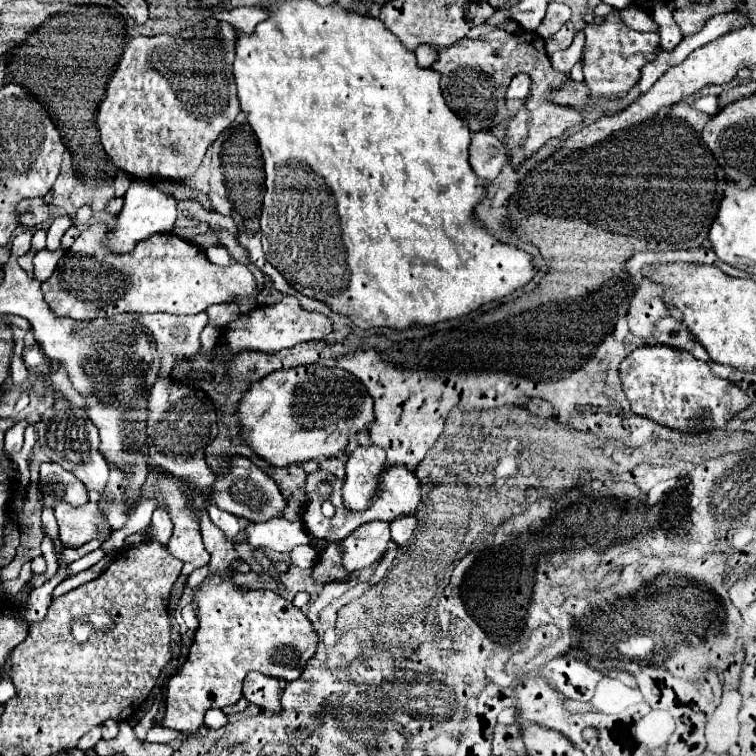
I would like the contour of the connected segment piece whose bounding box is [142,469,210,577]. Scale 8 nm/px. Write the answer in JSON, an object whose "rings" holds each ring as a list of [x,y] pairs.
{"rings":[[[154,469],[148,471],[144,491],[142,491],[144,497],[154,497],[158,501],[158,507],[164,507],[174,523],[174,533],[170,537],[170,553],[176,559],[184,561],[184,567],[182,567],[184,577],[188,577],[194,569],[208,565],[208,561],[210,561],[210,553],[204,549],[202,535],[200,535],[200,515],[192,505],[192,491],[194,491],[194,487],[190,487],[186,481],[182,481],[178,477],[170,477],[168,473],[160,473]]]}

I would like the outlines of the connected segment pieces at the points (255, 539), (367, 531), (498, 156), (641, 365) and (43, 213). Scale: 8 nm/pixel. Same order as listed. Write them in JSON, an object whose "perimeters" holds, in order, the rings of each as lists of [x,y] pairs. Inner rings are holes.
{"perimeters":[[[[270,519],[266,523],[250,523],[244,531],[252,547],[264,547],[278,553],[290,553],[296,545],[312,541],[300,519]]],[[[370,521],[344,539],[342,563],[348,571],[370,567],[384,557],[390,543],[390,525],[386,521]]],[[[480,131],[472,135],[470,165],[480,179],[494,181],[500,175],[506,159],[508,157],[504,145],[490,131]]],[[[648,345],[634,349],[618,365],[618,373],[632,413],[674,431],[698,435],[702,431],[726,429],[726,423],[752,403],[752,399],[734,383],[716,377],[706,361],[674,347]]],[[[24,199],[16,207],[16,213],[18,213],[18,223],[22,227],[36,227],[42,221],[50,219],[48,205],[44,203],[44,199]]]]}

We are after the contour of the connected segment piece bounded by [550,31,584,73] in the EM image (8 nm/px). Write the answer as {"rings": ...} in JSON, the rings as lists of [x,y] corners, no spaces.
{"rings":[[[578,31],[574,43],[572,43],[568,49],[562,49],[562,51],[558,51],[558,53],[554,53],[554,55],[550,57],[552,67],[554,67],[556,71],[568,73],[568,71],[582,59],[582,51],[584,51],[584,31]]]}

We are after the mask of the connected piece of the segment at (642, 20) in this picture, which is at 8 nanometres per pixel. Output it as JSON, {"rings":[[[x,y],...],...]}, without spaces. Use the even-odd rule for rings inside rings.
{"rings":[[[626,7],[622,11],[622,19],[626,25],[630,25],[632,29],[638,29],[638,31],[654,31],[654,21],[650,21],[650,17],[642,11],[642,9],[636,9],[636,7]]]}

